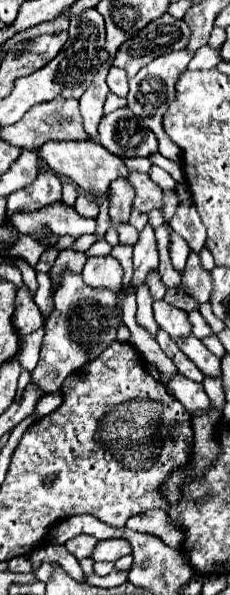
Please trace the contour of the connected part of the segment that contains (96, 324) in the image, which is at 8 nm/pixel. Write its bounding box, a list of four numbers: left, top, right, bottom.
[31,272,121,392]

